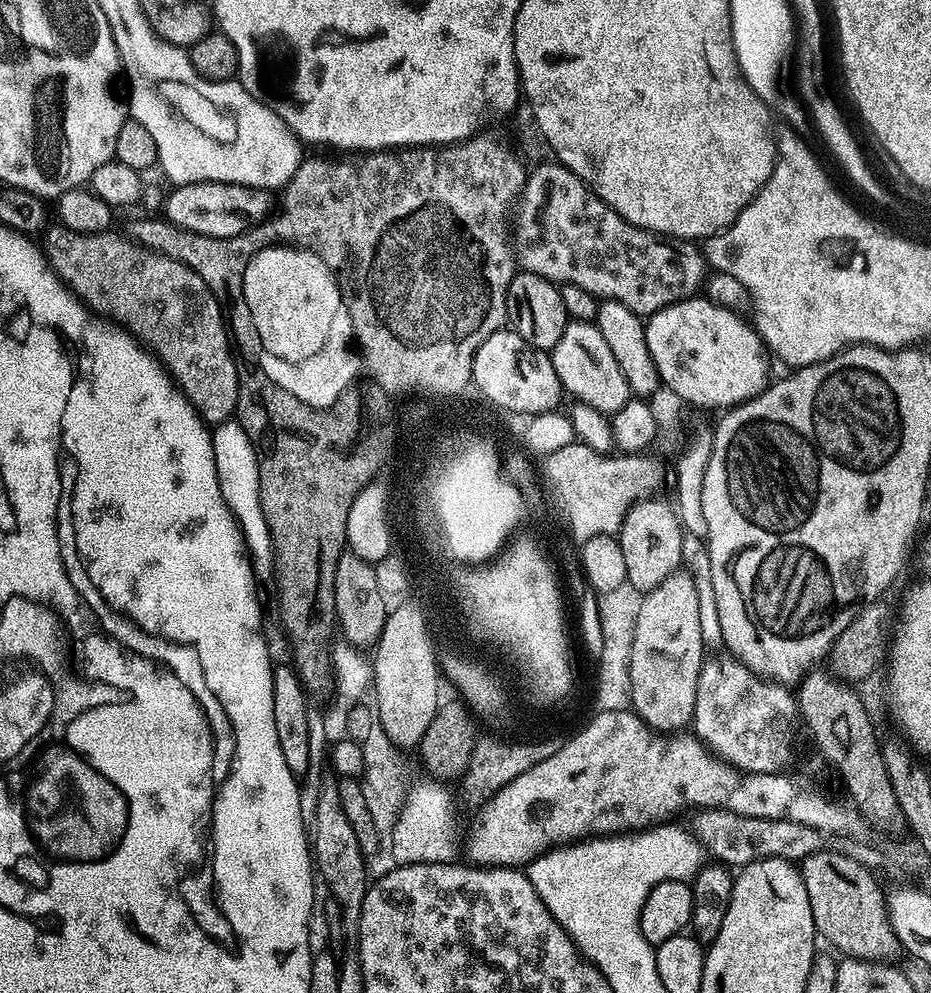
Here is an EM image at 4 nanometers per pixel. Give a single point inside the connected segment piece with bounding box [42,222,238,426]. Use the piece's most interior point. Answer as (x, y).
(163, 304)

